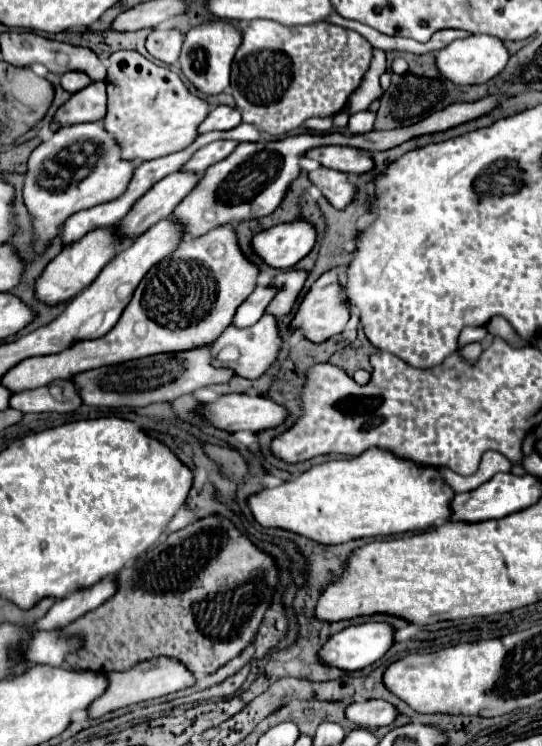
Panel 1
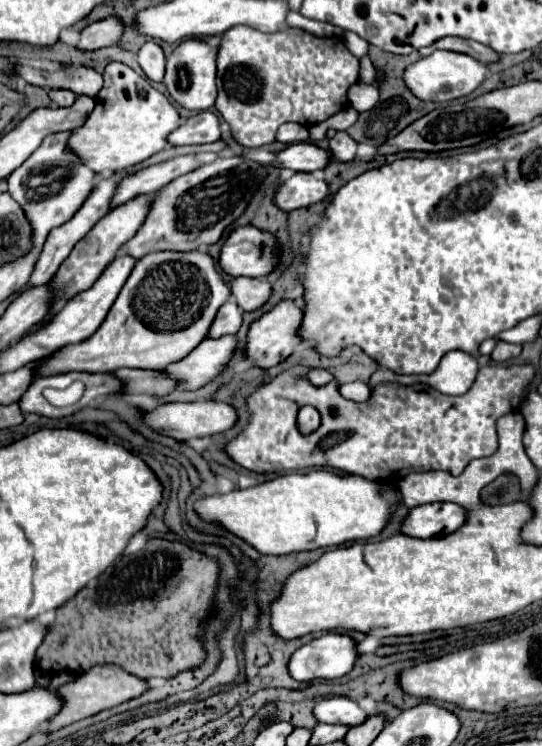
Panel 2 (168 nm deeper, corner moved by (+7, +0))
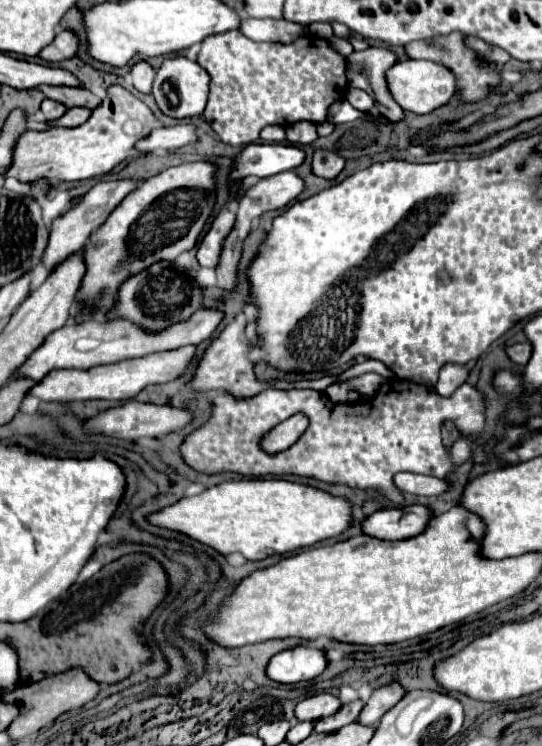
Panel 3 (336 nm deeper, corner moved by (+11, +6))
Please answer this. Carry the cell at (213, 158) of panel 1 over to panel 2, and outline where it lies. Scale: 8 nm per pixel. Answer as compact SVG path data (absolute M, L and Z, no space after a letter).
M182 155L182 157L174 157L170 161L146 167L140 173L134 173L132 177L128 177L120 183L120 189L116 191L116 197L112 199L112 207L122 205L124 201L128 201L140 193L156 193L162 187L166 187L170 181L174 181L176 177L190 173L196 167L200 167L196 155Z

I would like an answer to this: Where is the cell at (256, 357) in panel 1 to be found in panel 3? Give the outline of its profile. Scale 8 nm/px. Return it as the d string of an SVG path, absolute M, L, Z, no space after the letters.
M180 347L176 351L164 351L162 355L148 355L144 359L126 359L124 363L94 367L94 371L74 371L74 369L60 369L50 371L28 395L34 395L42 401L86 401L86 399L112 399L112 401L126 401L140 393L146 385L168 383L176 379L190 363L196 347Z

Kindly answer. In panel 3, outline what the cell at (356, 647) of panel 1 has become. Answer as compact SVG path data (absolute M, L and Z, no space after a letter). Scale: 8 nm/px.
M294 647L274 655L266 665L266 675L276 683L300 683L318 677L324 667L326 657L322 649Z

